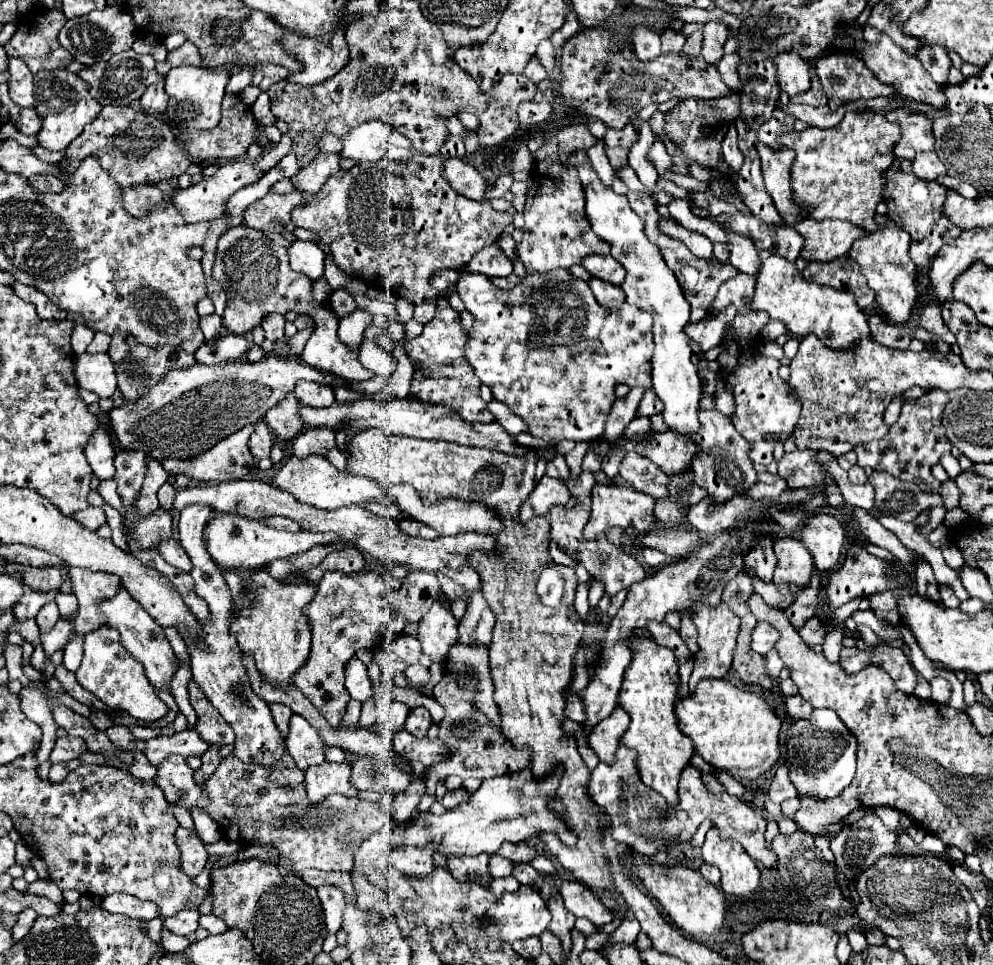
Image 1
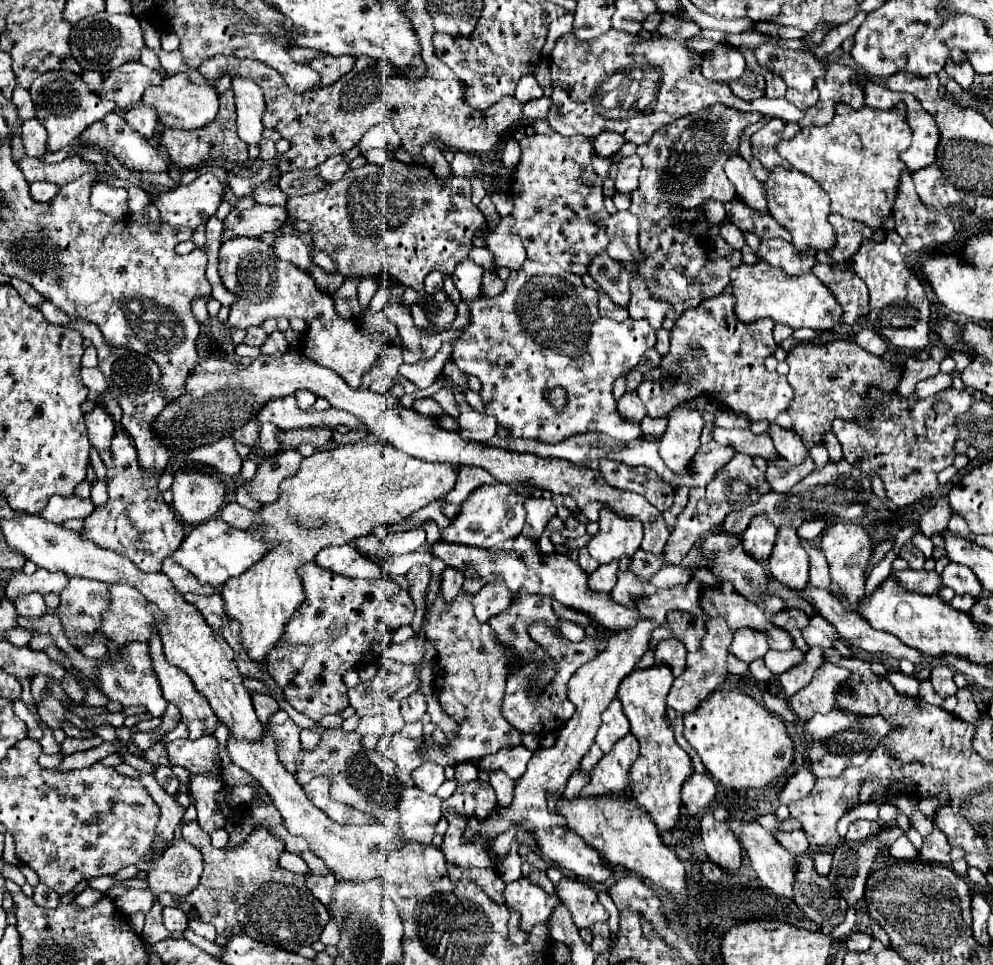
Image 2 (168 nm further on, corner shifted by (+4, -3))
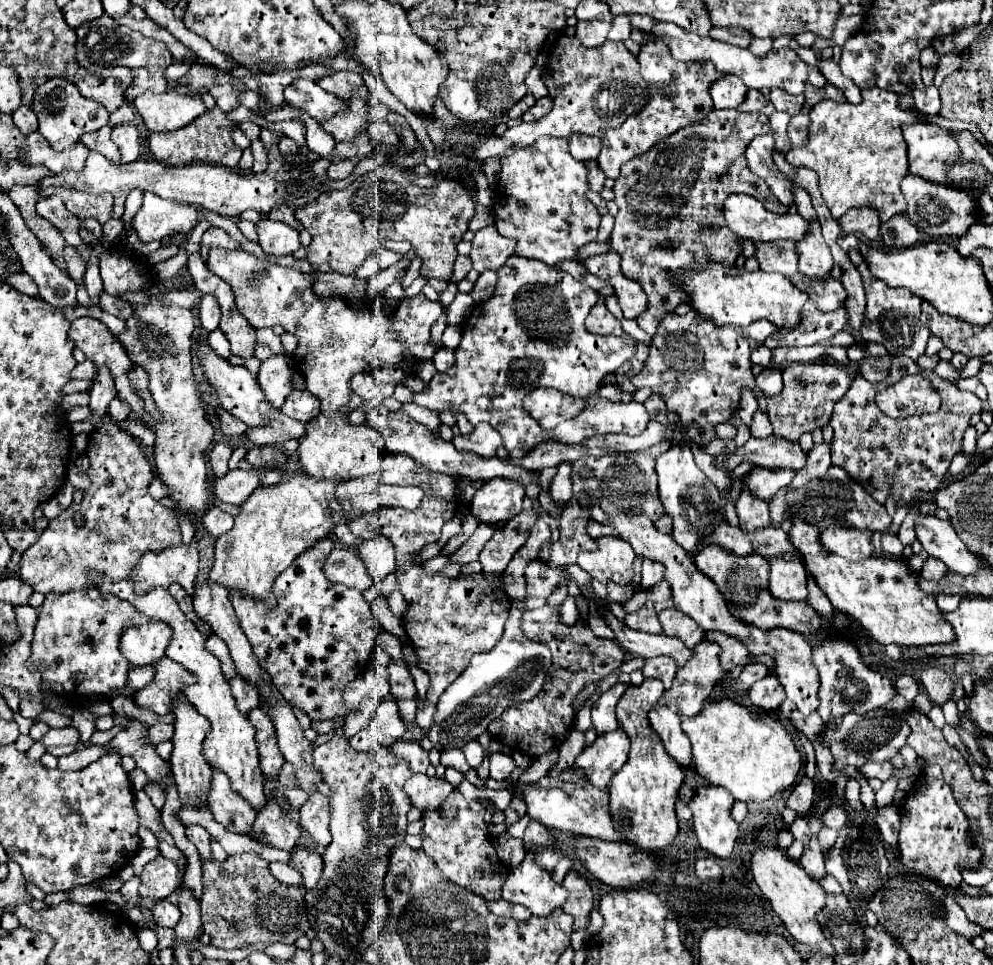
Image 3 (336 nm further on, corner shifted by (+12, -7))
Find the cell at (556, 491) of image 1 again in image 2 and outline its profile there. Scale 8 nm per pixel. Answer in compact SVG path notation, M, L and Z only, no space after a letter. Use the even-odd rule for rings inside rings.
M528 497L524 503L524 509L526 509L526 525L522 531L530 539L538 539L544 533L546 523L556 515L556 505L552 499Z

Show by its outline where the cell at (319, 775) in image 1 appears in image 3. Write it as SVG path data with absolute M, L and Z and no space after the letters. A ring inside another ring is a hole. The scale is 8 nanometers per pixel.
M312 793L310 799L300 807L300 825L306 829L320 847L326 847L332 841L330 835L330 799L322 793Z

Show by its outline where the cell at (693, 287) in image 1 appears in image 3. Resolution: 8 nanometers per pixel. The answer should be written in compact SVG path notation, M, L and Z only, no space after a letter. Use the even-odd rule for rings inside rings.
M738 109L712 111L704 121L700 121L696 125L688 125L686 129L680 129L678 133L670 135L668 141L664 141L662 145L656 145L648 155L640 157L636 171L622 169L620 179L614 183L614 187L612 187L614 203L620 209L616 215L614 229L628 229L628 231L614 231L610 239L612 239L612 247L622 257L622 261L620 261L622 273L626 277L636 279L648 295L648 309L646 309L646 313L642 313L642 317L636 319L640 329L644 329L648 335L654 335L658 329L658 323L668 313L672 313L672 309L676 305L686 301L686 293L678 293L678 289L670 289L670 277L674 277L674 269L682 267L686 261L706 261L706 263L712 261L712 263L734 265L736 257L742 253L740 237L736 233L732 233L724 221L724 199L730 193L746 193L758 201L764 201L766 209L770 209L770 211L772 211L772 205L778 207L778 209L774 209L774 213L788 213L788 207L784 207L776 199L772 199L768 185L748 169L744 151L756 135L772 135L768 115L742 113ZM636 183L642 187L638 187L638 195L636 195L638 207L632 207L630 197L632 197L632 193L636 193L636 189L632 189L630 195L628 195L628 189Z

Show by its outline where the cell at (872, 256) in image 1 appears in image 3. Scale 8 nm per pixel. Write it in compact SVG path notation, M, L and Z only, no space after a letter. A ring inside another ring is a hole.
M866 277L864 291L866 291L866 321L860 329L862 339L882 343L892 357L906 355L914 361L918 357L922 357L926 351L926 343L932 335L930 329L922 327L922 323L920 323L922 299L918 299L914 293L910 293L906 289L892 289L884 281L870 279L870 277Z

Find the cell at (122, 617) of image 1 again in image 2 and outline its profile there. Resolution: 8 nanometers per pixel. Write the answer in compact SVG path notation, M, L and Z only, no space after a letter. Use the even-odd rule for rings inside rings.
M152 633L152 639L148 641L148 647L150 647L150 659L152 659L152 667L154 667L154 673L160 681L160 687L162 687L162 693L164 693L164 699L174 703L178 709L180 709L180 715L182 715L182 721L186 723L188 731L190 731L190 737L202 737L206 733L214 733L216 729L216 715L214 711L210 709L208 701L194 689L190 677L186 677L186 673L174 665L170 665L166 659L164 659L164 653L162 653L162 643L160 643L160 637L158 633Z

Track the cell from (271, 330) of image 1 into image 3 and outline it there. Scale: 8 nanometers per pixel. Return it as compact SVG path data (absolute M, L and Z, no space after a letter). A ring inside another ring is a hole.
M272 355L270 359L262 361L260 373L258 373L258 385L266 393L268 403L274 409L280 409L286 401L286 397L292 391L292 367L288 357Z

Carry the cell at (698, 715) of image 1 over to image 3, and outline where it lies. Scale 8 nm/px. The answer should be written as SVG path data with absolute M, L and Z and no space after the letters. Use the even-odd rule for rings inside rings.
M722 699L704 705L698 717L684 717L682 729L692 743L694 765L706 781L726 787L734 799L744 803L770 801L798 781L802 753L790 733L760 711Z

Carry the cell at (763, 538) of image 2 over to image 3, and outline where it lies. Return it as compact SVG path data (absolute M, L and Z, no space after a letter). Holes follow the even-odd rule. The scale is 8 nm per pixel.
M742 483L742 491L738 495L736 511L738 511L738 517L740 517L740 527L744 531L754 531L754 529L770 525L768 501L754 497L752 491L746 487L746 483Z

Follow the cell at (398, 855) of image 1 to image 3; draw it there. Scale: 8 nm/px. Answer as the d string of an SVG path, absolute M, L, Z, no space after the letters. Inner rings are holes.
M424 773L412 775L410 781L406 781L406 793L410 793L410 801L414 801L414 807L420 811L438 809L452 789L444 777L428 777Z

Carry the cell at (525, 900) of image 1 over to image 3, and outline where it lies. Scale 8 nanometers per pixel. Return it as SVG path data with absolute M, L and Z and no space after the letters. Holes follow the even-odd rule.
M528 851L522 863L510 871L502 887L502 897L528 907L536 917L548 917L556 907L562 907L568 891L538 865L536 853Z

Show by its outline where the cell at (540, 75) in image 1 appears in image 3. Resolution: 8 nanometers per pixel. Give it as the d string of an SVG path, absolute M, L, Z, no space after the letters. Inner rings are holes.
M528 93L526 97L522 97L522 99L508 111L508 117L510 117L510 119L518 119L518 117L522 117L534 103L536 103L536 99Z

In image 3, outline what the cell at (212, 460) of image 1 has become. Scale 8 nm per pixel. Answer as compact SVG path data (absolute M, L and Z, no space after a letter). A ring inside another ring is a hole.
M224 443L214 445L214 449L208 453L210 465L212 465L212 473L216 477L224 477L228 473L228 459L230 459L230 455L232 455L232 447L228 447Z

